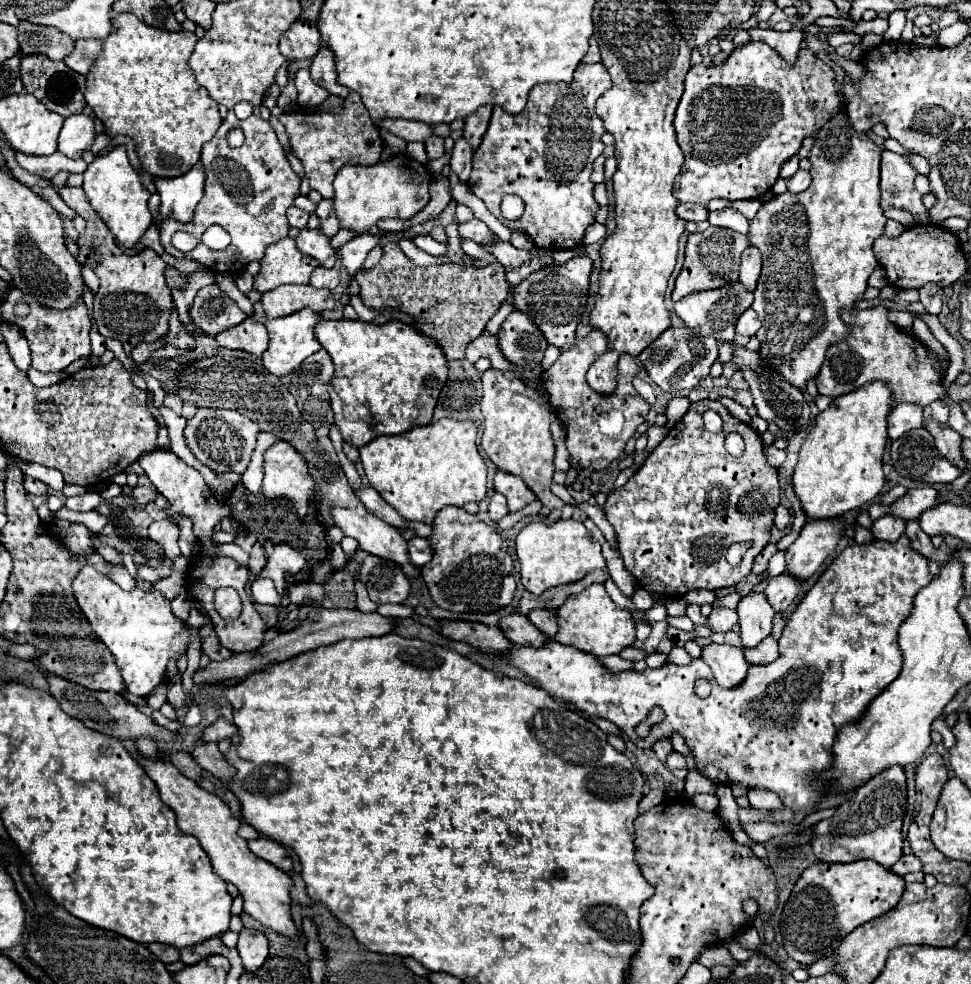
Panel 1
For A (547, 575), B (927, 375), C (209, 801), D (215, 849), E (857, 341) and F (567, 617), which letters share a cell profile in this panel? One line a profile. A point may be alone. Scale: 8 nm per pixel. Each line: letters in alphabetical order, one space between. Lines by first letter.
A
B E
C D
F

